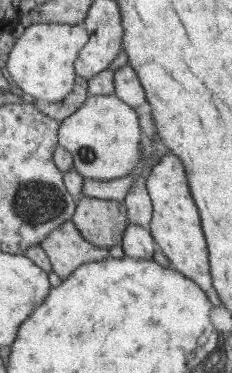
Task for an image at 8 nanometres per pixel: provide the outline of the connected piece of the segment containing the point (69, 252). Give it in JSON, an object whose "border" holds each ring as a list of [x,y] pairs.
{"border":[[[73,220],[50,232],[41,245],[48,253],[59,278],[65,280],[84,263],[97,262],[110,256],[110,244],[94,245],[78,231]]]}

